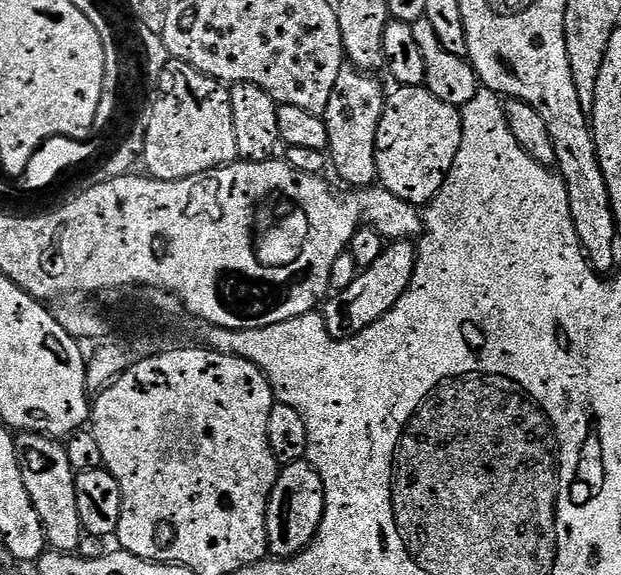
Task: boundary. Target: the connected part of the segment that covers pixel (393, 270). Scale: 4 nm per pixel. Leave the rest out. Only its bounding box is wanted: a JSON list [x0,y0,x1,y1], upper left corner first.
[323,241,417,339]

